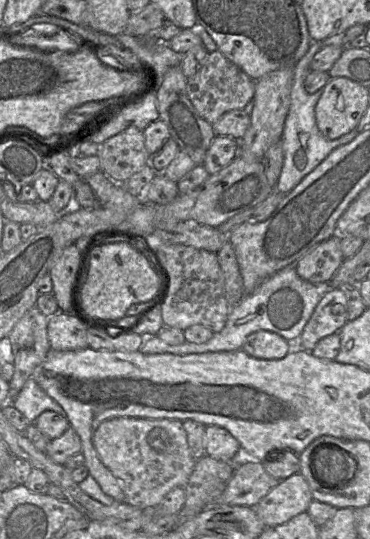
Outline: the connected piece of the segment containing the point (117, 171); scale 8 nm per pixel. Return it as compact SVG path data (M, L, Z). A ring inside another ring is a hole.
M129 127L98 145L101 171L115 183L125 183L130 177L150 165L142 130Z

